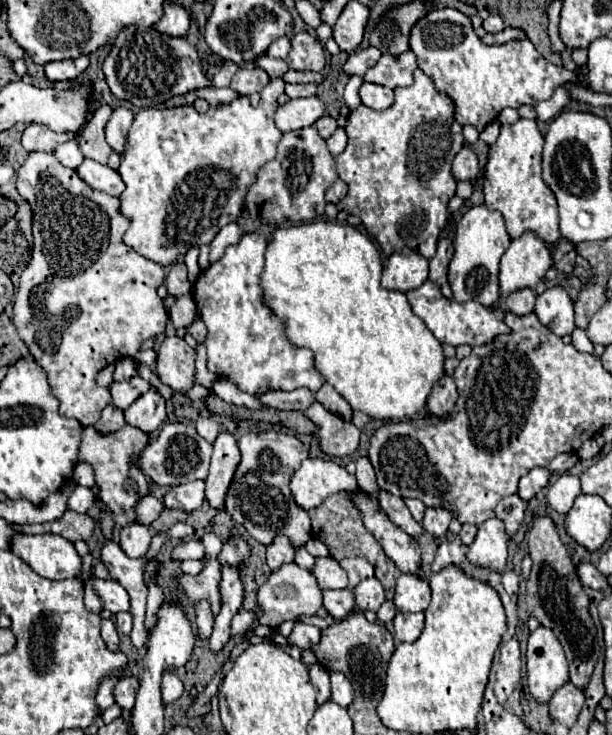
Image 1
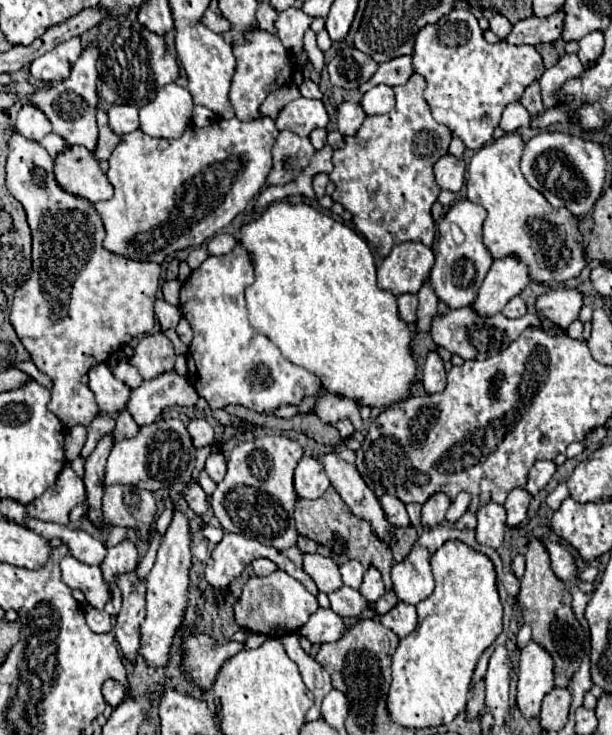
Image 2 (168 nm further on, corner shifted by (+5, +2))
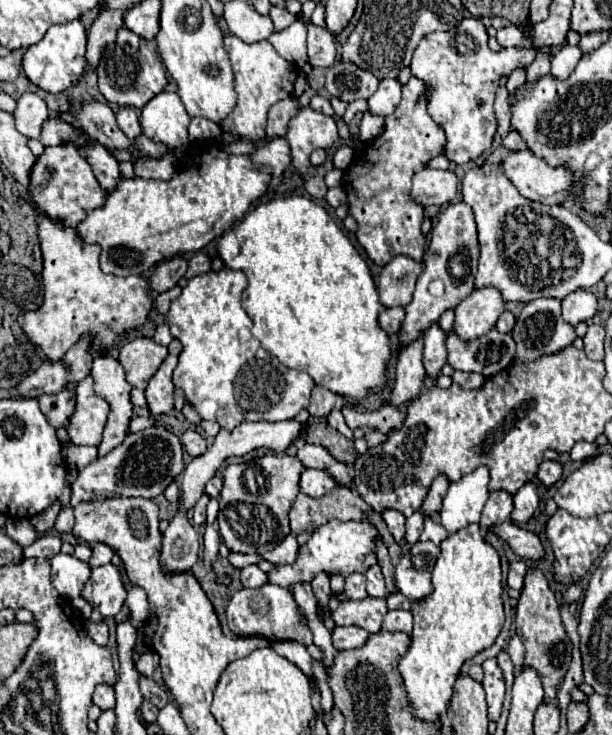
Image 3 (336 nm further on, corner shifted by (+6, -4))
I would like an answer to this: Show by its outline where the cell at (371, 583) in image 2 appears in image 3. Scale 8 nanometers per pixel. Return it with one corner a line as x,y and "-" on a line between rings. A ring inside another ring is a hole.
375,564
367,570
367,594
373,598
385,598
387,596
387,588
385,588
385,580
381,574
381,568

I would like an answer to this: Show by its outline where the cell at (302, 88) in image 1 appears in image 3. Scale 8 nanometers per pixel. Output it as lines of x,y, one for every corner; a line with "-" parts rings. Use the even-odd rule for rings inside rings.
313,96
311,98
311,108
321,112
321,114
327,114
327,116
333,116
333,108
331,108
331,102
323,96

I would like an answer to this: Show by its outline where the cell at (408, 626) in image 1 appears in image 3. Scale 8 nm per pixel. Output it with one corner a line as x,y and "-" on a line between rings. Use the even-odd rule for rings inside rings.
389,610
381,630
385,632
407,632
411,634
411,626
413,626
413,616
407,610

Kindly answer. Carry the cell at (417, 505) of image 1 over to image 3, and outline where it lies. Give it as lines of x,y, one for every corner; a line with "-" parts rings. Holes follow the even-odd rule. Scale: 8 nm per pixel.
415,512
411,518
407,518
407,534
405,534
407,544
413,546
419,540
421,530
423,530
423,514

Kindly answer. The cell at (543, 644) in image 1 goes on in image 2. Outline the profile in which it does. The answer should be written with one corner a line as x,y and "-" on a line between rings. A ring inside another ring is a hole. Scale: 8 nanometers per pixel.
530,640
520,650
516,702
524,716
538,716
542,698
554,688
554,660
546,648

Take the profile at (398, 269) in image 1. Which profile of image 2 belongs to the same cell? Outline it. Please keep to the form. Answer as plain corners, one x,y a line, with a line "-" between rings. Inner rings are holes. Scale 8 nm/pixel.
404,242
392,248
392,252
384,258
382,266
378,268
378,288
382,290
390,290
394,296
412,292
416,294
420,290
420,286
424,284
424,280
430,274
430,268
434,264
434,252
424,246
422,242

